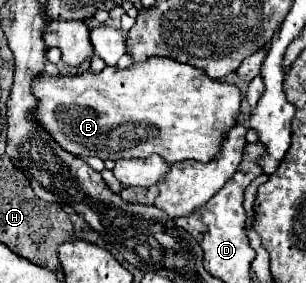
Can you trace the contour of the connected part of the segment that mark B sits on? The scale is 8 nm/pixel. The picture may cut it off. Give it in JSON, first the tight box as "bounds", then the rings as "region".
{"bounds":[32,58,242,164],"region":[[[148,58],[146,62],[140,62],[138,66],[132,64],[130,68],[118,70],[112,66],[106,66],[102,72],[92,74],[92,72],[84,72],[82,76],[40,76],[34,80],[32,84],[32,92],[38,98],[38,108],[36,108],[36,118],[38,122],[52,134],[52,138],[70,154],[74,156],[98,156],[102,160],[120,160],[120,158],[148,158],[152,154],[162,156],[168,164],[172,162],[180,162],[180,160],[198,160],[198,162],[212,162],[220,156],[220,148],[226,140],[226,134],[236,126],[238,116],[240,116],[240,102],[242,102],[242,94],[240,88],[228,82],[220,82],[220,80],[212,80],[210,76],[204,76],[204,72],[200,72],[200,68],[192,68],[188,64],[180,64],[172,58]]]}

